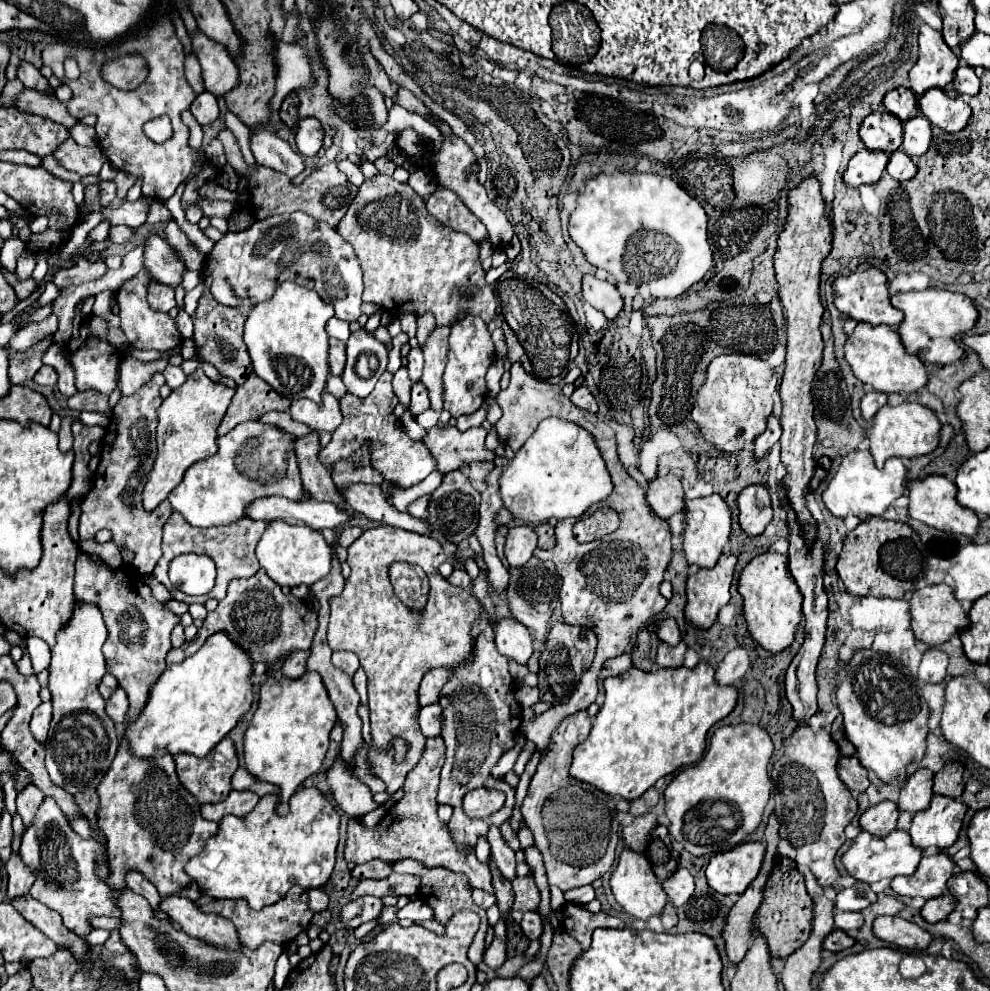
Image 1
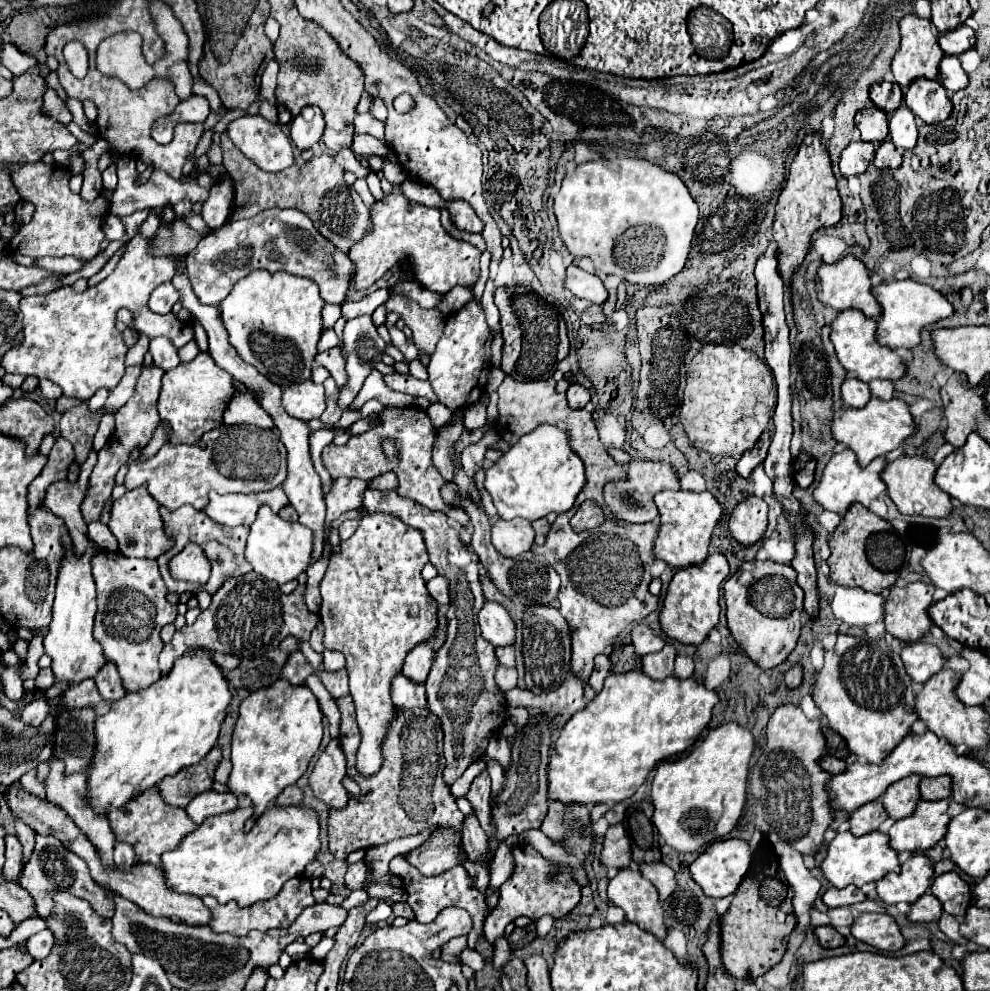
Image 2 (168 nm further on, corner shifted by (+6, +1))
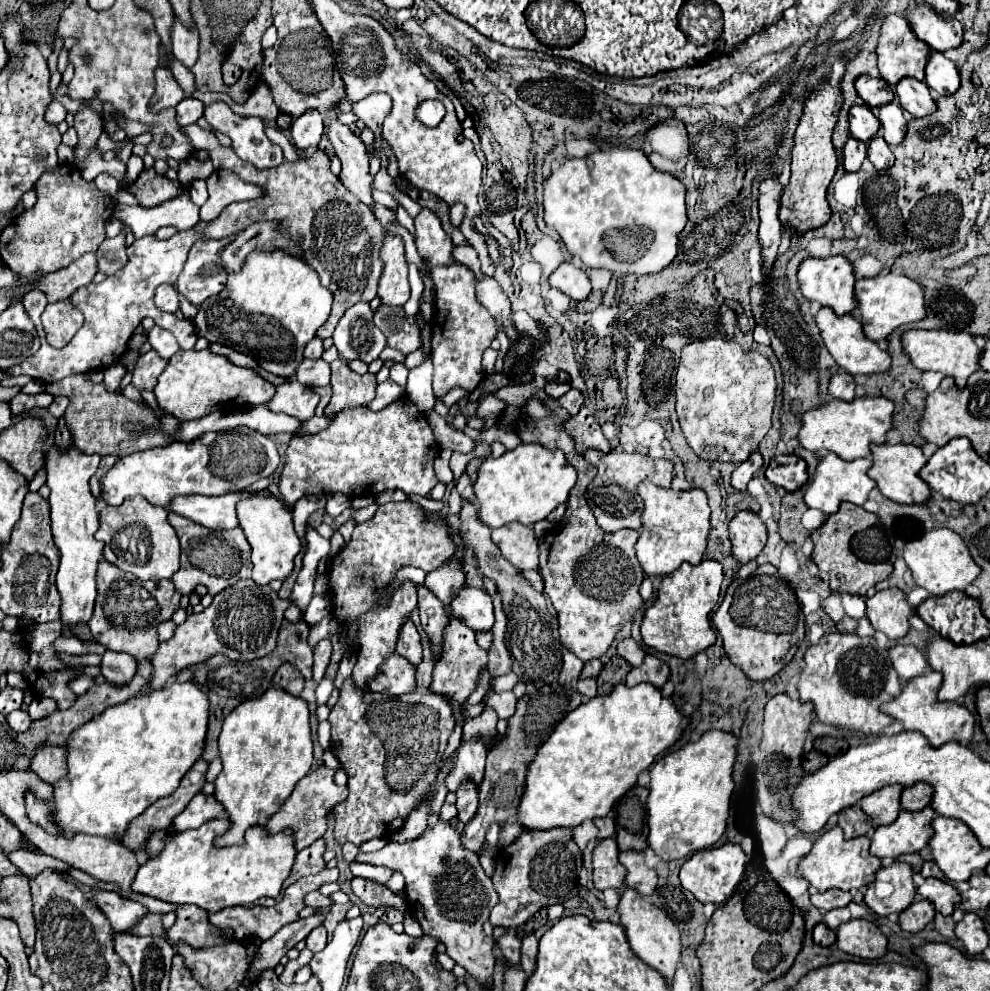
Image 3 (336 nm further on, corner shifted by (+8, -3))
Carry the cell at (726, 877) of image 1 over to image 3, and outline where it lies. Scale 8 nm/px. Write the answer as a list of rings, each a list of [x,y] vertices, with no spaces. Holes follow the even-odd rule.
[[[724,844],[720,848],[700,850],[692,858],[688,858],[684,862],[684,866],[680,868],[680,882],[702,904],[714,902],[716,906],[720,906],[734,894],[738,882],[742,880],[744,868],[746,868],[746,854],[744,854],[744,850],[738,844]]]

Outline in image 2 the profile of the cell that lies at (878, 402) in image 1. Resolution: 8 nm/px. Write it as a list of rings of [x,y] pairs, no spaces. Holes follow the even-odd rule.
[[[846,378],[842,384],[842,400],[850,408],[862,408],[870,400],[870,388],[858,378]]]

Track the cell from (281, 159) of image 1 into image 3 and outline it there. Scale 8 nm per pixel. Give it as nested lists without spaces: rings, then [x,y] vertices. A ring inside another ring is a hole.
[[[214,102],[210,106],[206,106],[204,110],[204,118],[208,120],[208,124],[216,130],[216,132],[222,132],[226,134],[230,140],[232,140],[232,148],[234,152],[254,164],[258,170],[266,170],[266,168],[278,168],[282,162],[284,162],[284,156],[282,156],[282,148],[276,146],[274,142],[270,142],[264,134],[264,120],[258,118],[258,116],[250,116],[250,118],[242,118],[238,114],[234,114],[224,102]]]

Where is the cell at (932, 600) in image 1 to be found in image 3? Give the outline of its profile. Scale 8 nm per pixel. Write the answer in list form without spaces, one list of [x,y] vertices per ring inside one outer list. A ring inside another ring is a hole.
[[[886,588],[870,594],[866,606],[874,630],[884,632],[890,640],[900,640],[910,630],[908,618],[914,616],[914,608],[908,604],[908,594],[900,588]]]

